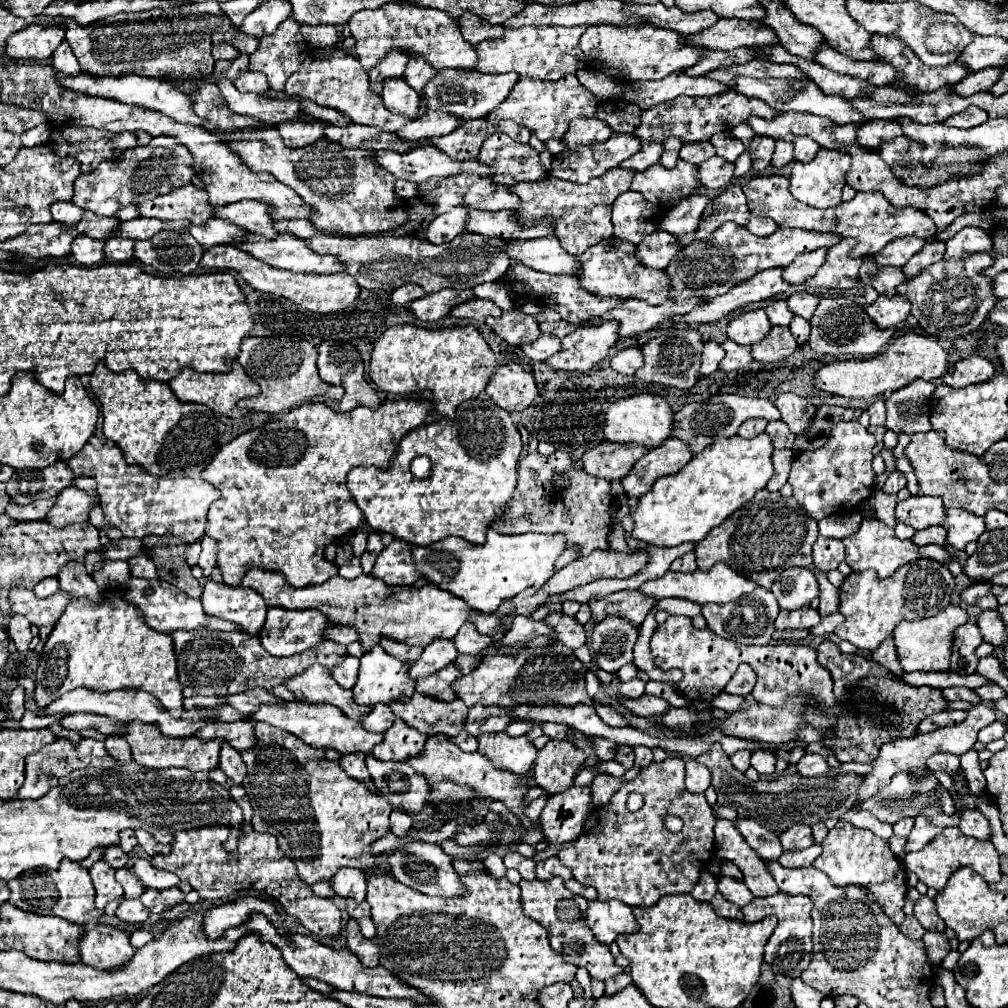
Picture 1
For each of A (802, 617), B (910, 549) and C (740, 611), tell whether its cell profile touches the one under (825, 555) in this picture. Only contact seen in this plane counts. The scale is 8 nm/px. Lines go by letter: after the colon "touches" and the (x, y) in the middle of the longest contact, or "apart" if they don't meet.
A: apart
B: touches (844, 548)
C: apart

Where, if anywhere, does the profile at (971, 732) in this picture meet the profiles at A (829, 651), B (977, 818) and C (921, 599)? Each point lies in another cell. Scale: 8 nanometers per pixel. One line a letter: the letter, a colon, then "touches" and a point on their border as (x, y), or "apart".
A: touches (890, 742)
B: apart
C: apart

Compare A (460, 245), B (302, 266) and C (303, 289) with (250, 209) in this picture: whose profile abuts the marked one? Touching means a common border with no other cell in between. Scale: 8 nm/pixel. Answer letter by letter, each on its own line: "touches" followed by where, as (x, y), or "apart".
A: touches (274, 227)
B: touches (260, 233)
C: apart

